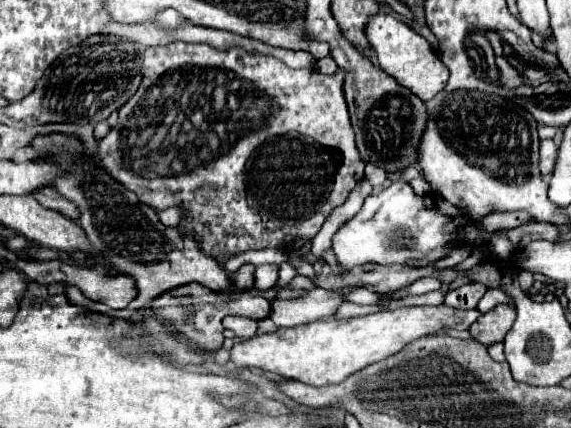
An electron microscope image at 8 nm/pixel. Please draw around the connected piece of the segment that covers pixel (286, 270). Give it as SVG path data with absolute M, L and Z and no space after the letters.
M286 261L286 263L282 263L282 265L280 265L280 279L278 279L276 287L290 283L294 277L296 277L296 269L294 269L294 267L292 267L288 261Z

